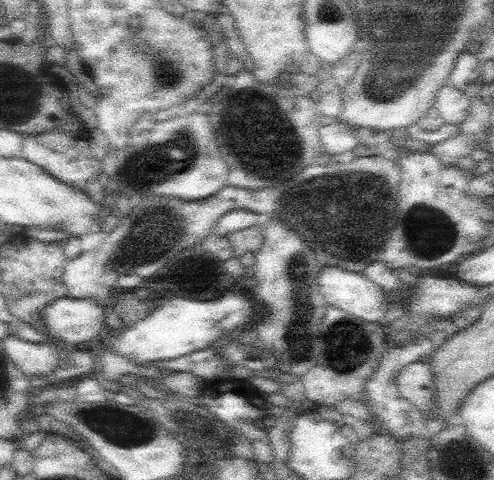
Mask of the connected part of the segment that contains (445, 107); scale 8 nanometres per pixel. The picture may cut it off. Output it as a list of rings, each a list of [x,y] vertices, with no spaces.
[[[450,81],[440,87],[435,105],[447,124],[461,124],[470,110],[469,96]]]

